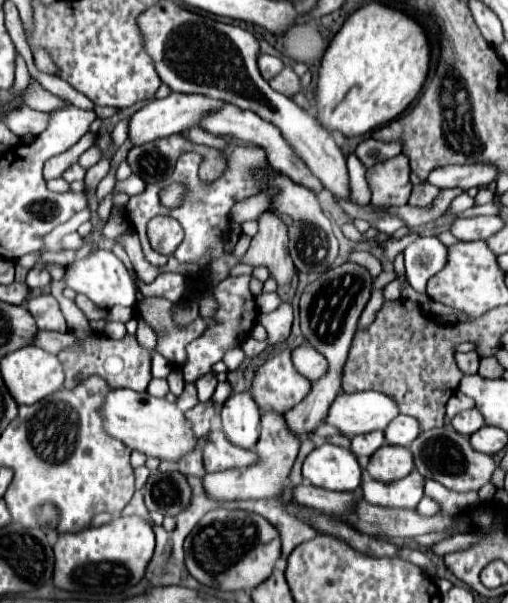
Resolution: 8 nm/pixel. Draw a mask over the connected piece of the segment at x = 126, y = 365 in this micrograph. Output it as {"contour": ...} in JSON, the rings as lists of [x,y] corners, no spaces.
{"contour":[[[105,335],[89,337],[83,341],[81,351],[63,351],[57,357],[65,371],[63,387],[67,389],[89,375],[101,375],[115,387],[129,387],[133,391],[145,391],[151,381],[151,351],[141,347],[135,335],[125,335],[123,339],[109,339]]]}

